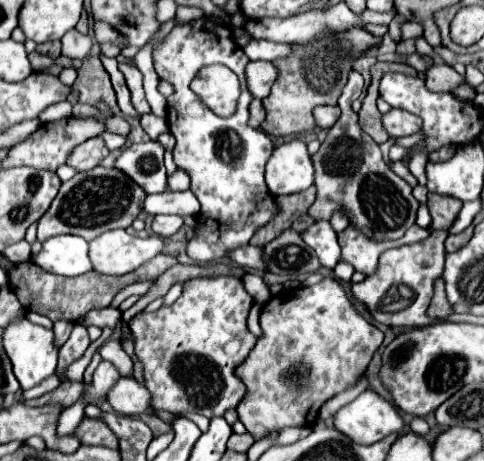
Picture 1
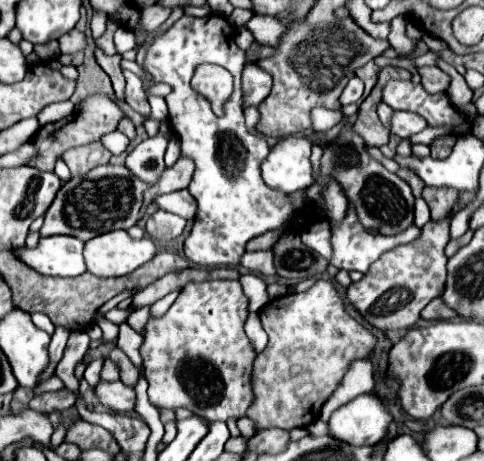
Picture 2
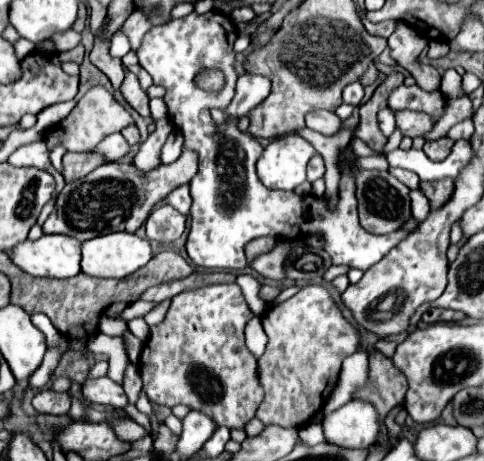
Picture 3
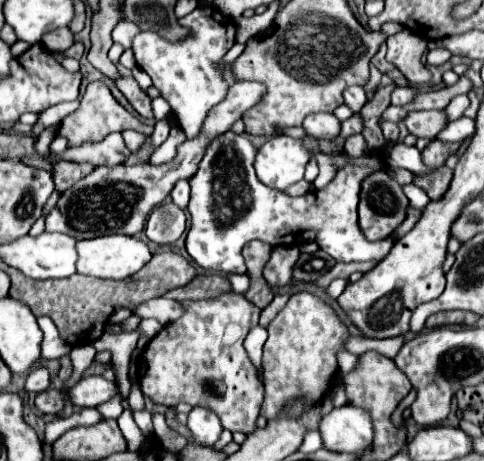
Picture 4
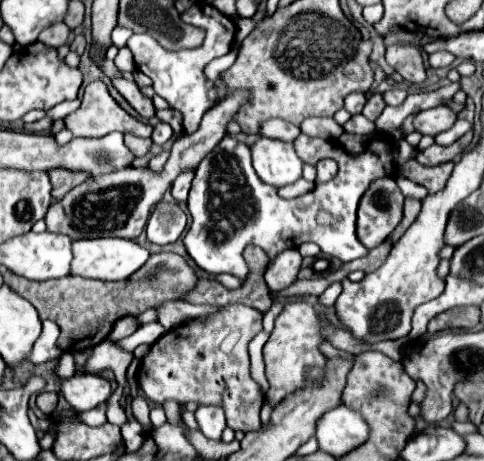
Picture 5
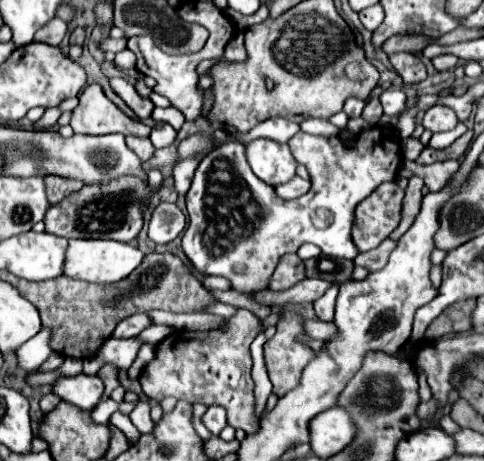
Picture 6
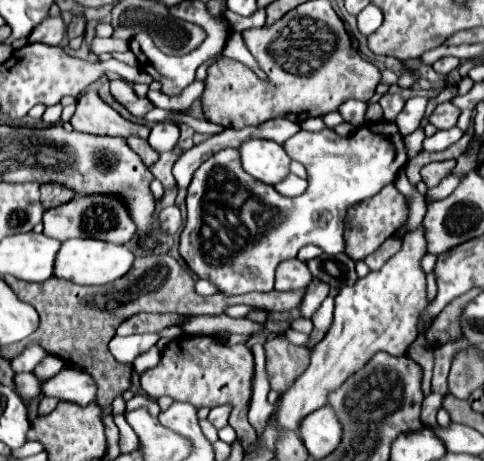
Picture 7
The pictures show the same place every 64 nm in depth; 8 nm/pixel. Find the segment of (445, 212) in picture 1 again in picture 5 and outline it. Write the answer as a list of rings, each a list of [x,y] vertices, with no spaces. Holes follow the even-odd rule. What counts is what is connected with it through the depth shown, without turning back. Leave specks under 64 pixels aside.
[[[414,160],[412,164],[402,164],[400,170],[406,174],[408,180],[424,186],[428,190],[428,194],[436,194],[438,190],[444,190],[444,186],[452,174],[452,162],[426,168]]]

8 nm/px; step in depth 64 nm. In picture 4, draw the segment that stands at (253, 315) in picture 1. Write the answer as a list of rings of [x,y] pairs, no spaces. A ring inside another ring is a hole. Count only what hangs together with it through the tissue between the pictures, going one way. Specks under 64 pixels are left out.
[[[258,324],[258,326],[254,326],[254,328],[248,332],[248,336],[246,336],[246,340],[244,340],[244,348],[246,348],[246,352],[248,352],[248,356],[250,356],[250,360],[254,362],[256,368],[260,368],[262,346],[264,346],[266,338],[268,338],[266,330]]]

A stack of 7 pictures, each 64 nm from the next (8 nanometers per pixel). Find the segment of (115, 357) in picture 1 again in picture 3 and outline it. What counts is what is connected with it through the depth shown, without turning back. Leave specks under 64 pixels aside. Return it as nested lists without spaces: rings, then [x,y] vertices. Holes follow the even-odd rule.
[[[128,364],[126,366],[124,384],[122,386],[124,386],[124,392],[126,392],[128,400],[130,400],[130,404],[134,404],[136,398],[138,398],[140,388],[142,388],[142,378],[140,378],[140,372],[138,372],[138,368],[134,364]]]

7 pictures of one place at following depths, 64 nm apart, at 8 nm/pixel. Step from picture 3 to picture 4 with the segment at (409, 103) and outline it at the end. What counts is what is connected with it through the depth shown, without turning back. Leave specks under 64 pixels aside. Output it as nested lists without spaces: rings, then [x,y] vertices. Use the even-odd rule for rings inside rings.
[[[398,86],[398,88],[392,92],[392,104],[394,104],[394,106],[404,106],[404,104],[412,102],[416,96],[418,96],[418,90],[416,90],[416,88],[412,88],[412,86],[402,88],[402,86]]]

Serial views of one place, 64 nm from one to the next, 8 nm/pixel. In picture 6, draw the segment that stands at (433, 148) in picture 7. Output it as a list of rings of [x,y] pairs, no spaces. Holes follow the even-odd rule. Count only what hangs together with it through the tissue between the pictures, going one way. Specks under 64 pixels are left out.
[[[458,122],[458,126],[454,128],[454,130],[448,130],[448,132],[438,132],[438,134],[432,134],[432,140],[430,140],[430,144],[428,146],[432,146],[432,148],[448,148],[450,144],[454,144],[464,132],[466,132],[468,128],[466,128],[466,124],[464,122]]]

